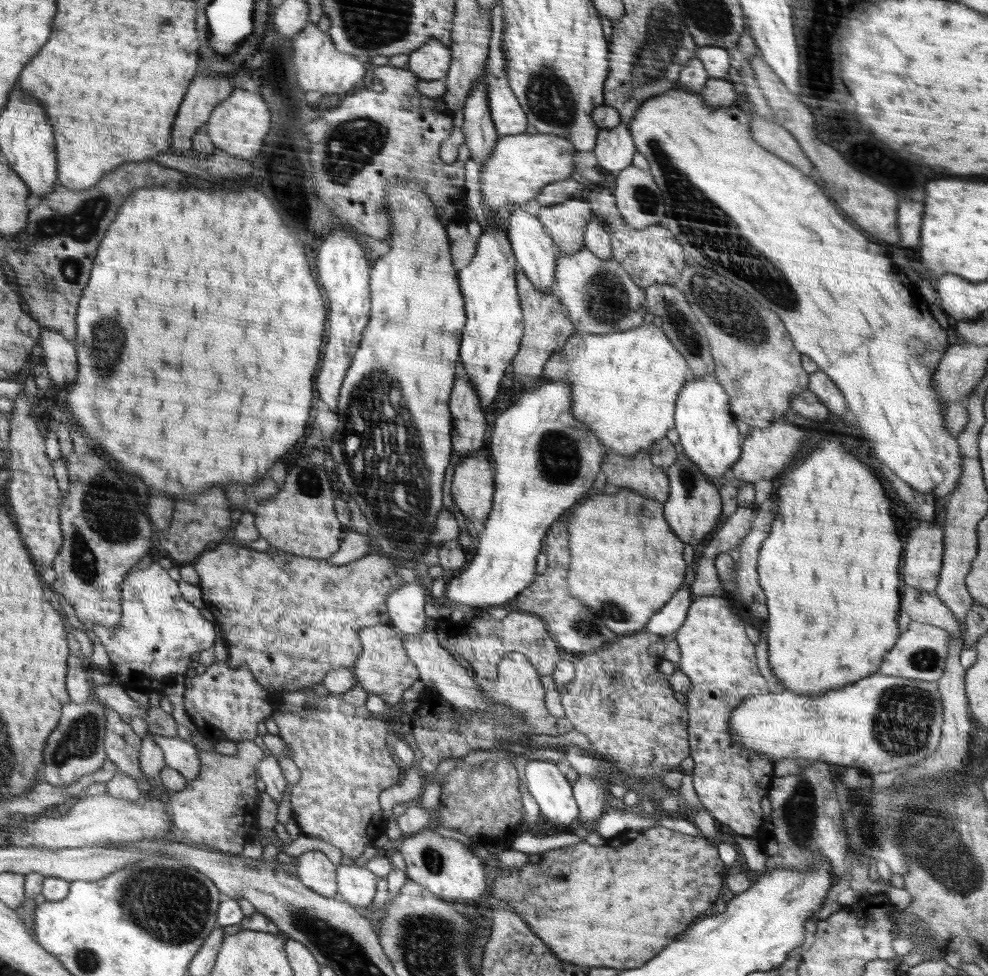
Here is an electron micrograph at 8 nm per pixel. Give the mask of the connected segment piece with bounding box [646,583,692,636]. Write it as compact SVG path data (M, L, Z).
M684 583L683 588L651 617L647 622L646 630L652 634L667 636L671 632L677 632L682 626L691 605L691 587Z

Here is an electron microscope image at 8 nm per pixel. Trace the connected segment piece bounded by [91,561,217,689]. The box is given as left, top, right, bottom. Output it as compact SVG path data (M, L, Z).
M152 561L150 567L142 570L133 570L122 584L122 620L115 629L107 629L104 626L94 625L91 630L104 645L112 664L116 666L115 672L118 683L125 689L128 687L140 688L138 684L146 680L161 680L163 677L171 677L177 674L189 675L188 662L190 656L202 650L212 649L216 626L214 621L204 620L198 608L194 608L190 602L186 602L180 592L178 584L166 574L166 569L160 568L160 563Z

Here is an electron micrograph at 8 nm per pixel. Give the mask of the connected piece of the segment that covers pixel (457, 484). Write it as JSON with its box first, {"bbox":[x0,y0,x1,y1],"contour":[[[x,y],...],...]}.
{"bbox":[451,449,494,523],"contour":[[[488,449],[477,450],[460,460],[455,468],[451,497],[458,510],[476,522],[484,523],[492,510],[494,477],[488,462]]]}

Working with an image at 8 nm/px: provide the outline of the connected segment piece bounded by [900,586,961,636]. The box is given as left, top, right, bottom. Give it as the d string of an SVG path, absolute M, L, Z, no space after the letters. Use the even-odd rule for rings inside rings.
M908 586L902 594L900 604L912 621L937 626L951 636L961 634L961 624L937 594Z

